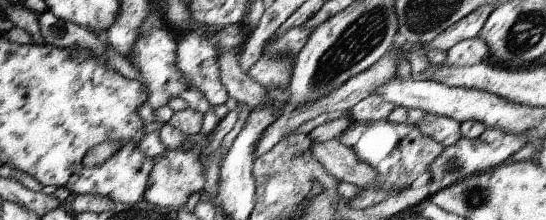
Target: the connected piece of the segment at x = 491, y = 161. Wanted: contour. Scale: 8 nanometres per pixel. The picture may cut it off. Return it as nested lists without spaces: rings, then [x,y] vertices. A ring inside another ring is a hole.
[[[486,128],[484,133],[475,140],[460,137],[451,146],[445,146],[433,164],[430,164],[428,171],[432,187],[434,190],[443,190],[472,174],[481,174],[494,169],[494,167],[503,164],[514,152],[524,147],[526,142],[527,138],[507,134],[498,128]]]

